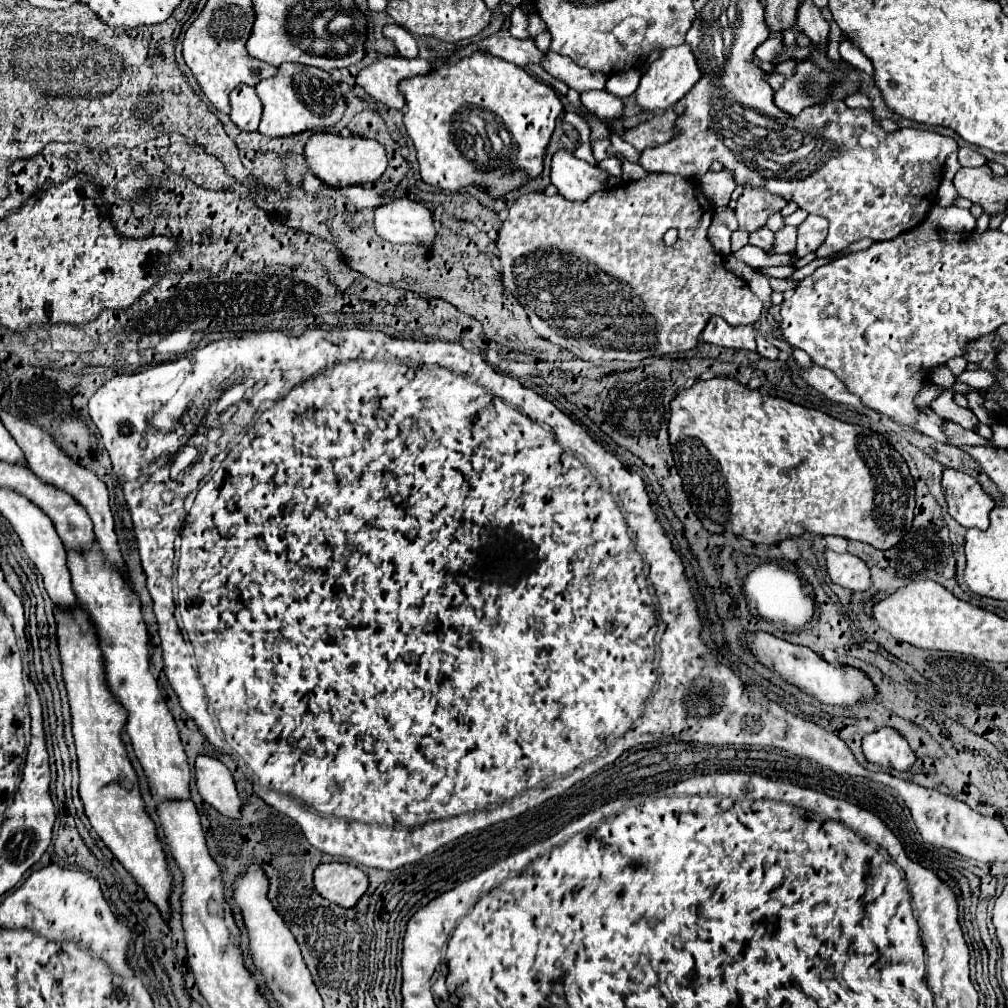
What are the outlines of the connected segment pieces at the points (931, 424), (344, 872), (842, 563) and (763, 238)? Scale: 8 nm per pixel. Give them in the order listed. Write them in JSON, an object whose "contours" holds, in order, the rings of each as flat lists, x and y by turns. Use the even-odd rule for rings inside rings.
{"contours":[[[917,408,917,412,919,412,919,416,915,420,917,422,915,428,921,430,923,434,929,434,931,438,935,438,939,442,947,442,945,436,943,436,943,430,941,430,943,420,937,414,933,414,931,408]],[[339,862,319,864,315,868,313,882,323,898,343,908,355,906,369,886,367,876,357,866]],[[825,550,825,566,829,578,849,590,867,590,871,586,869,570,861,558,845,552,837,554,833,550]],[[761,226,761,228,757,228,757,232,749,234,749,242,759,246,759,248,763,248,765,252,771,246,771,238,773,238,773,232,767,226]]]}

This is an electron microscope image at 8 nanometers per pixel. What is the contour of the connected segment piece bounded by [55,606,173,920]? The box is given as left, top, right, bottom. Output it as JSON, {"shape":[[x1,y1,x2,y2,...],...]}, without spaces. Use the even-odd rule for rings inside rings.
{"shape":[[75,606,69,612,55,610,55,618,57,618,57,638,61,650,63,678,69,694,73,736,77,746,79,794,85,806,85,814,93,830,105,842,105,846,115,854,115,858,125,866,125,870,133,874,137,884,143,886,143,890,147,892,147,898,153,904,157,904,163,918,167,920,169,918,167,898,171,892,173,878,167,872,165,854,161,842,157,840,155,824,145,812,135,770,119,738,127,712,109,694,103,674,103,660,99,658,99,648,95,646,95,634,91,634,91,626,87,626,83,610,79,610,79,606]]}

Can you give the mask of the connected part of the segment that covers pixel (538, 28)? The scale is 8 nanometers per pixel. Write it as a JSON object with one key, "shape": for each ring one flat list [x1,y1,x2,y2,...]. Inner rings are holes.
{"shape":[[531,14,531,18,527,20,527,32,531,34,531,38,535,38,538,34,541,34,546,30,543,20,537,18,537,14]]}

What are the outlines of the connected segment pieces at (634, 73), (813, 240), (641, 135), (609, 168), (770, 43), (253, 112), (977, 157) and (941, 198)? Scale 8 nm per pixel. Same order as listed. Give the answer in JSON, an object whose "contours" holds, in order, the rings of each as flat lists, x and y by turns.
{"contours":[[[637,68,633,70,627,70,627,72,619,72,619,74,613,74,607,84,605,84,605,90,623,98,623,96,631,96,633,90,639,86,639,78,641,78,641,72]],[[807,216,805,222,801,222,797,226,797,256,805,256,813,250,817,250,817,246,823,242,823,238,827,236,827,220,819,218,819,216]],[[675,108,665,110,663,114,655,114,651,120,647,120,635,128,629,128,623,134,623,140,633,144,637,150,645,150,649,146,667,143,677,133,675,130,677,116,679,116,679,112]],[[608,157,601,162,597,162,597,168,605,170,607,174,621,178,622,176,622,164,621,161,616,157]],[[769,38,765,40,757,50,755,50,755,56,761,60,761,62,773,62,775,56,779,56,783,52,783,42,777,40,777,38]],[[241,84,237,86,231,96,231,120,245,132,251,132,259,126,259,118,261,118,261,102,255,94,255,88]],[[959,148,959,164,961,166,983,166,987,162,987,158,983,154,979,154,977,150,973,148]],[[943,178,941,186,939,186,939,192,937,192,937,204,941,204,941,206,951,206,955,198,957,198,957,192,955,192,953,182,947,180,947,178]]]}

